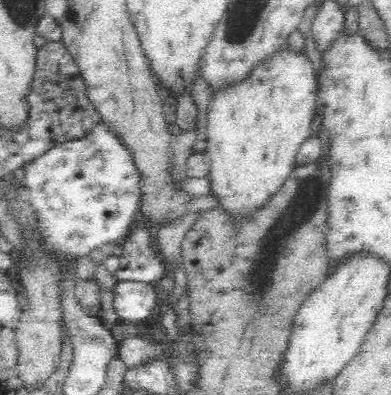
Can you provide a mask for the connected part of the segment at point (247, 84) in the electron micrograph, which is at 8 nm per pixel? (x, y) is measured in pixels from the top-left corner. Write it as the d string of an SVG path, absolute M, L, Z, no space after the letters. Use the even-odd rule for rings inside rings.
M287 42L257 63L251 73L230 84L221 84L209 97L205 148L211 162L209 183L211 191L221 198L231 214L246 214L261 207L276 192L296 165L300 145L311 135L311 123L316 113L314 95L316 73L306 52L291 48Z

